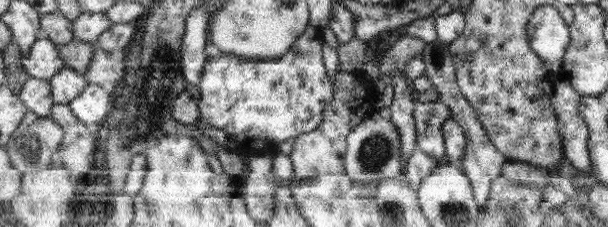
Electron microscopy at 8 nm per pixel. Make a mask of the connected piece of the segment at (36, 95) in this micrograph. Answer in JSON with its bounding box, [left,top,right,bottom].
[18,76,55,118]

